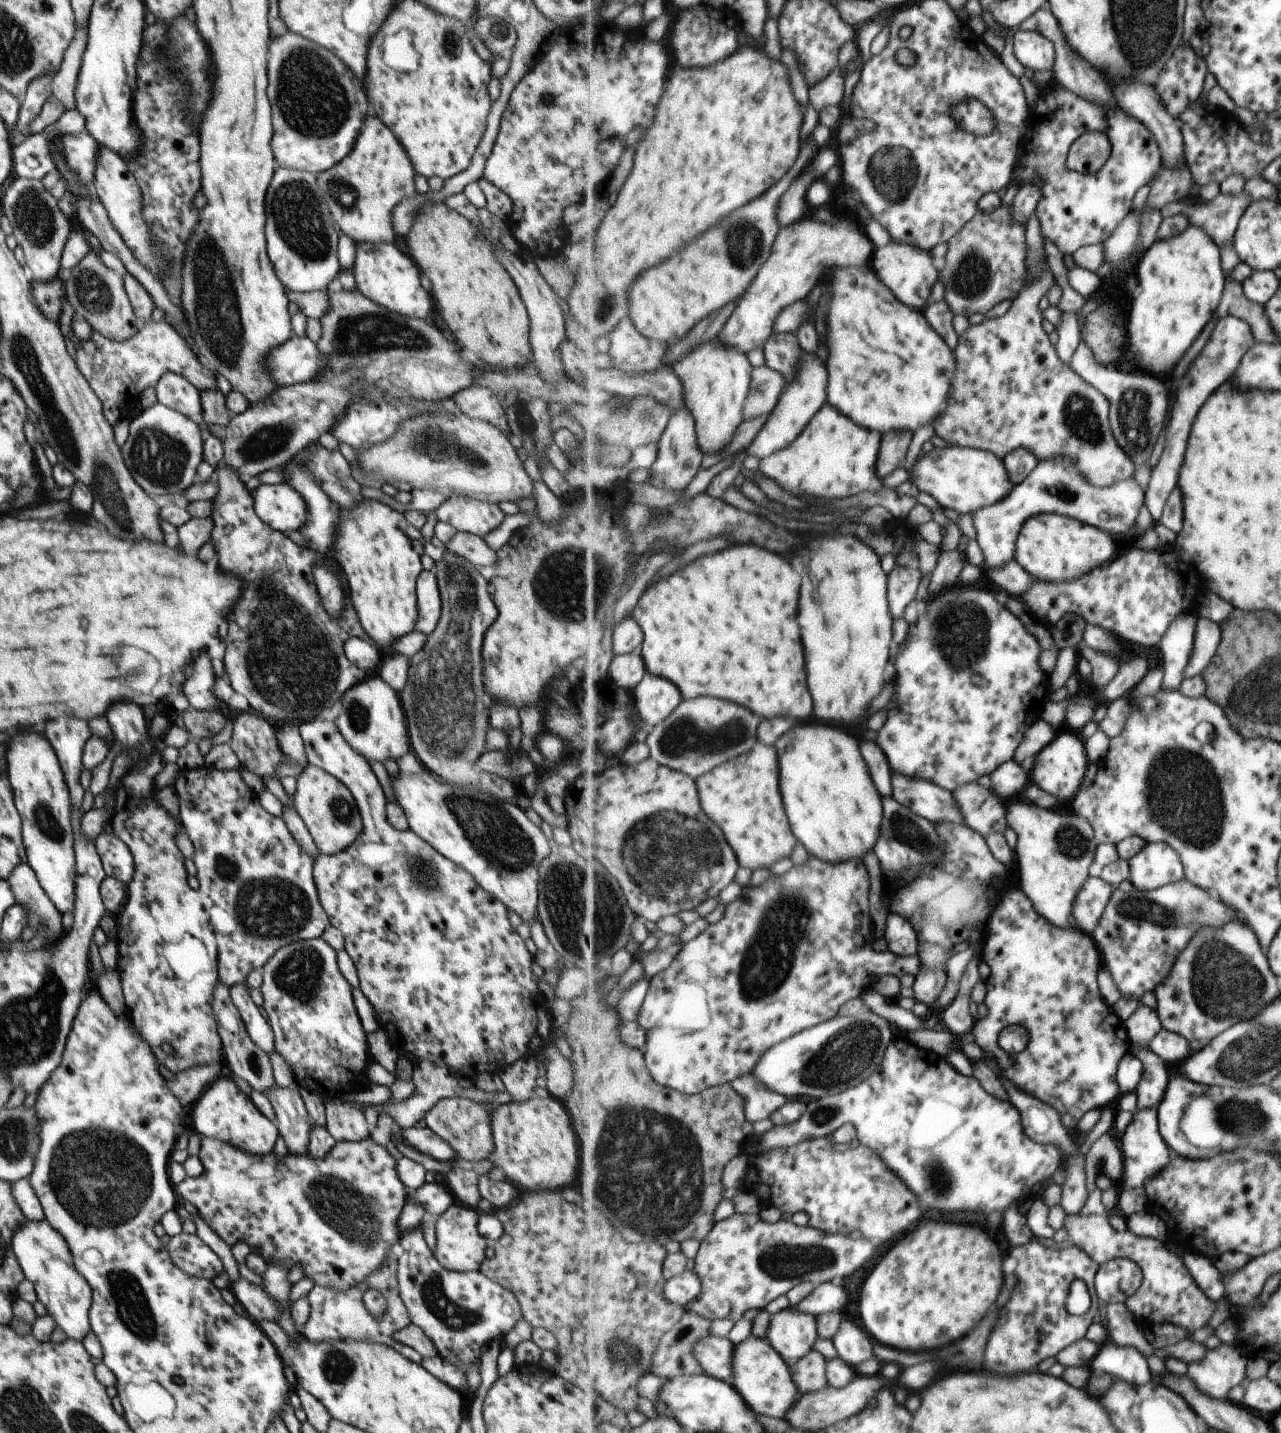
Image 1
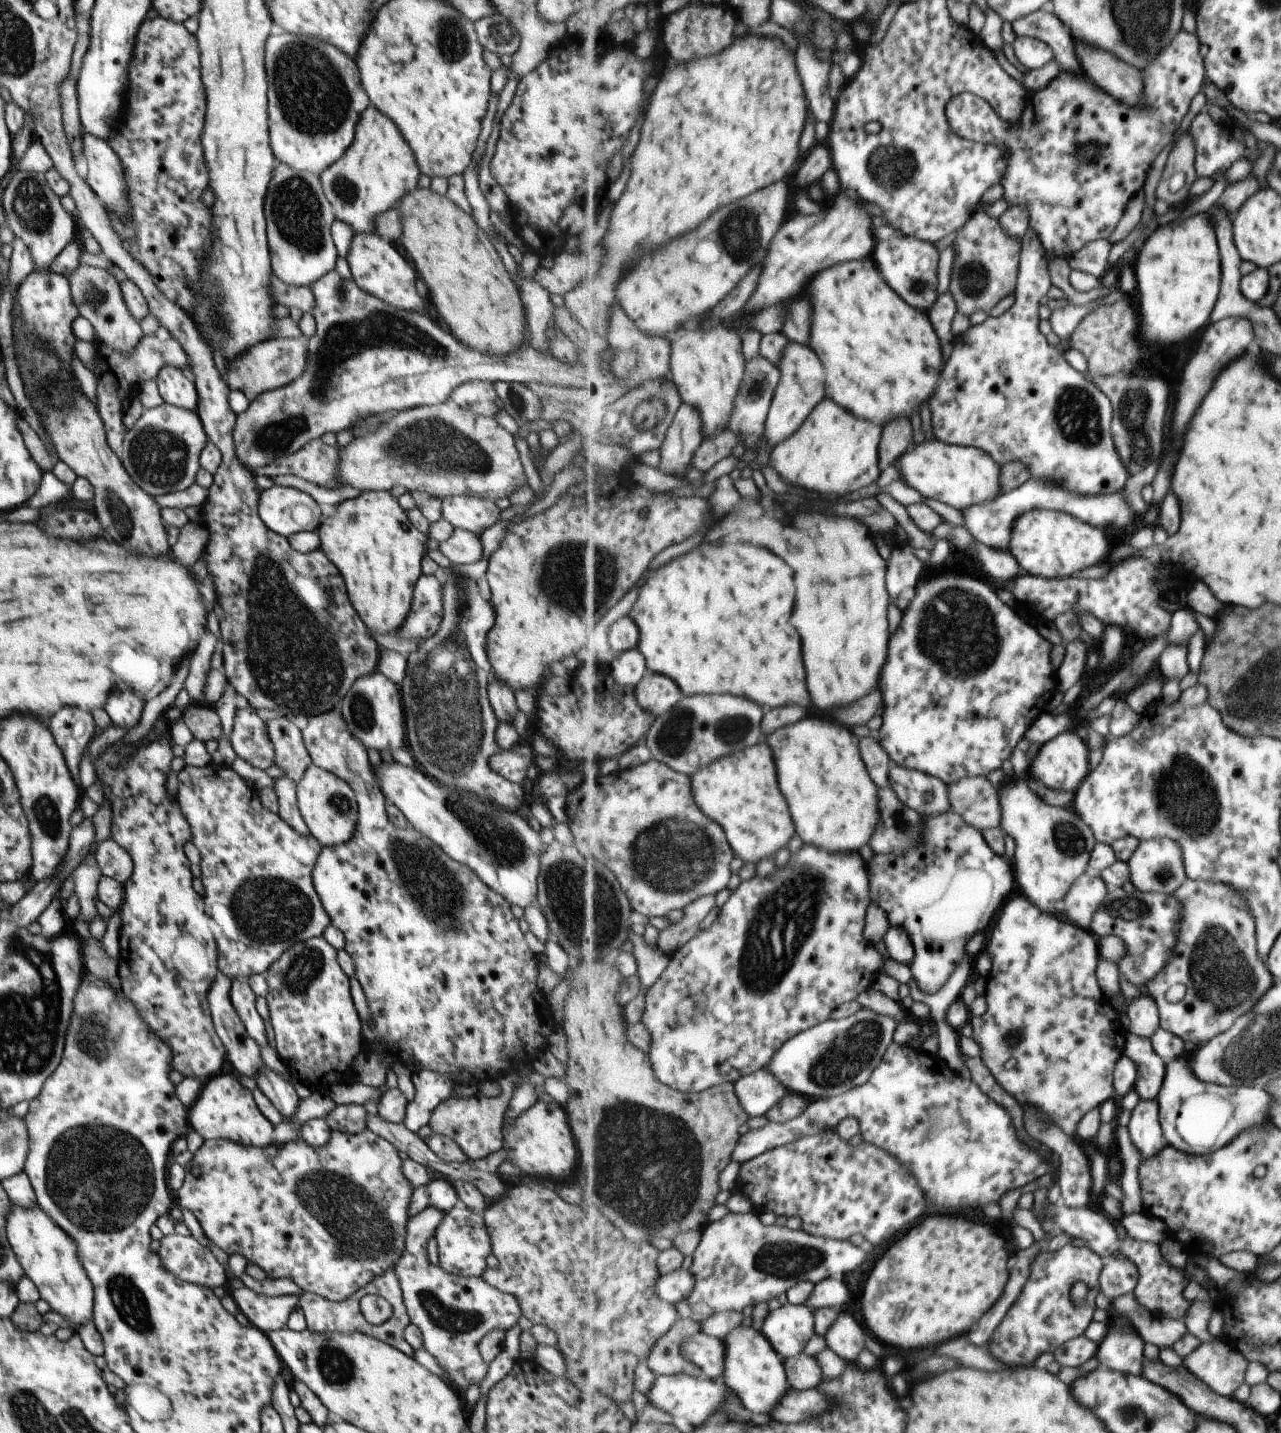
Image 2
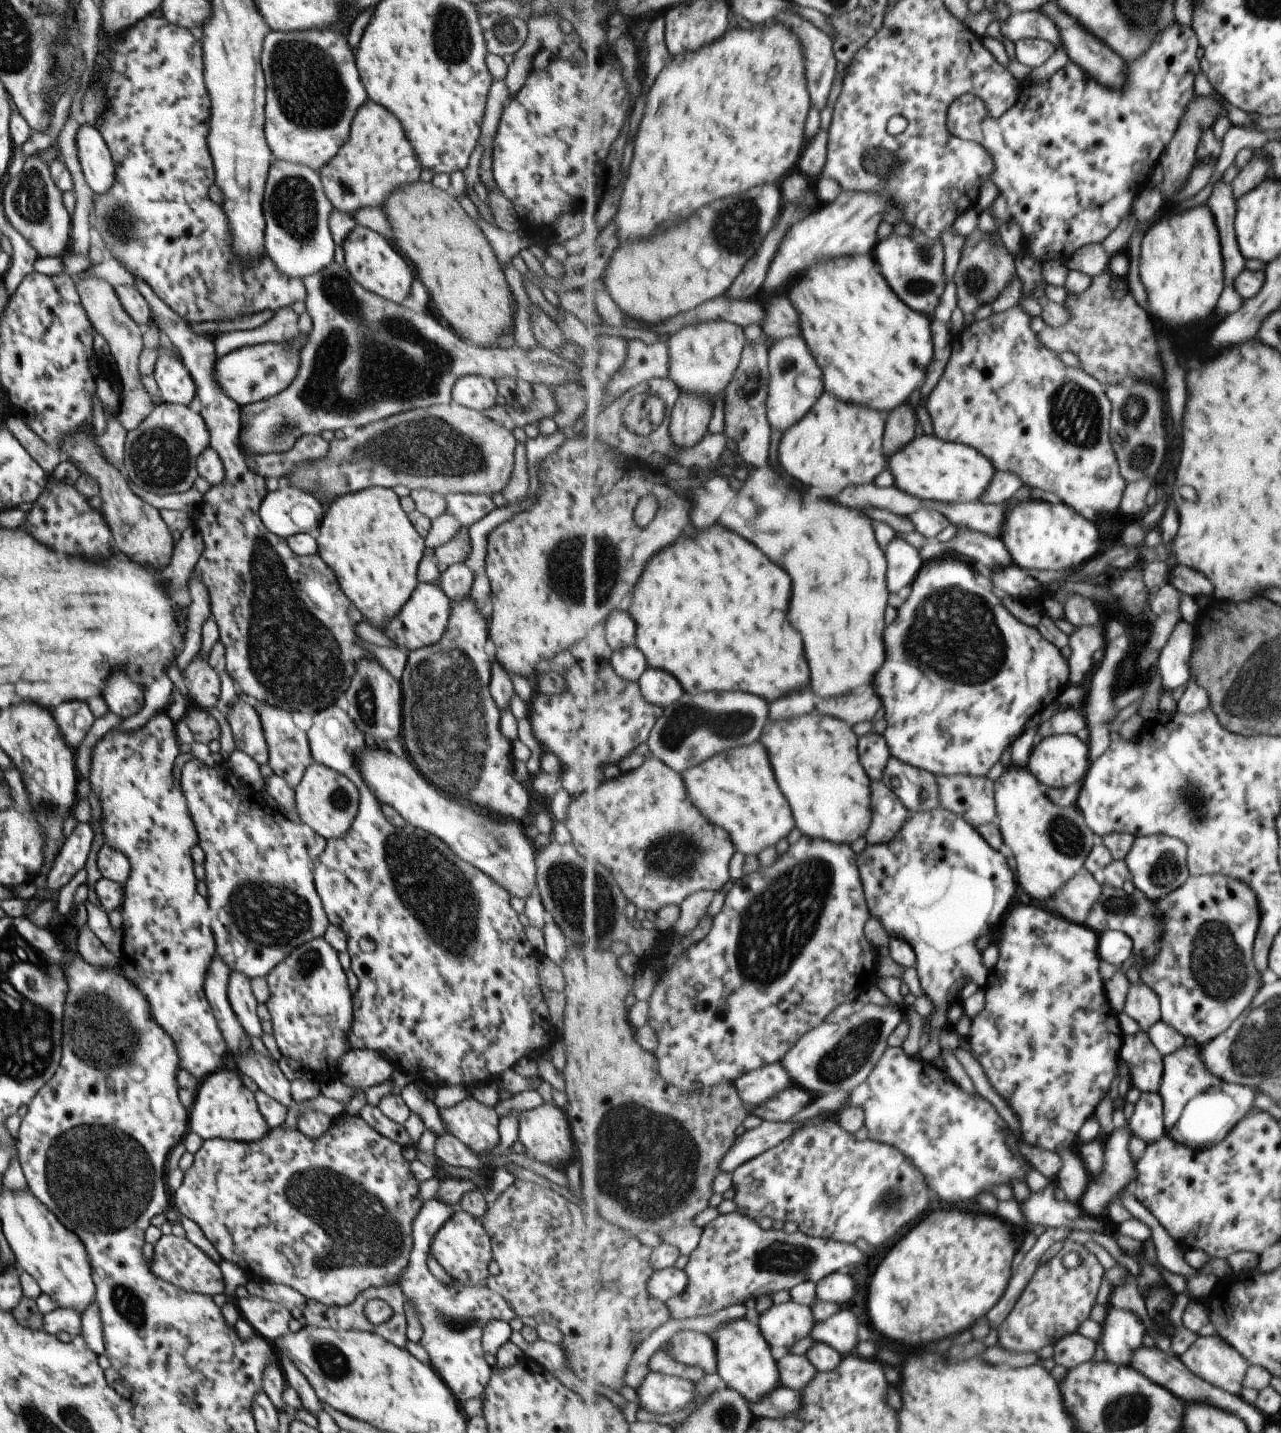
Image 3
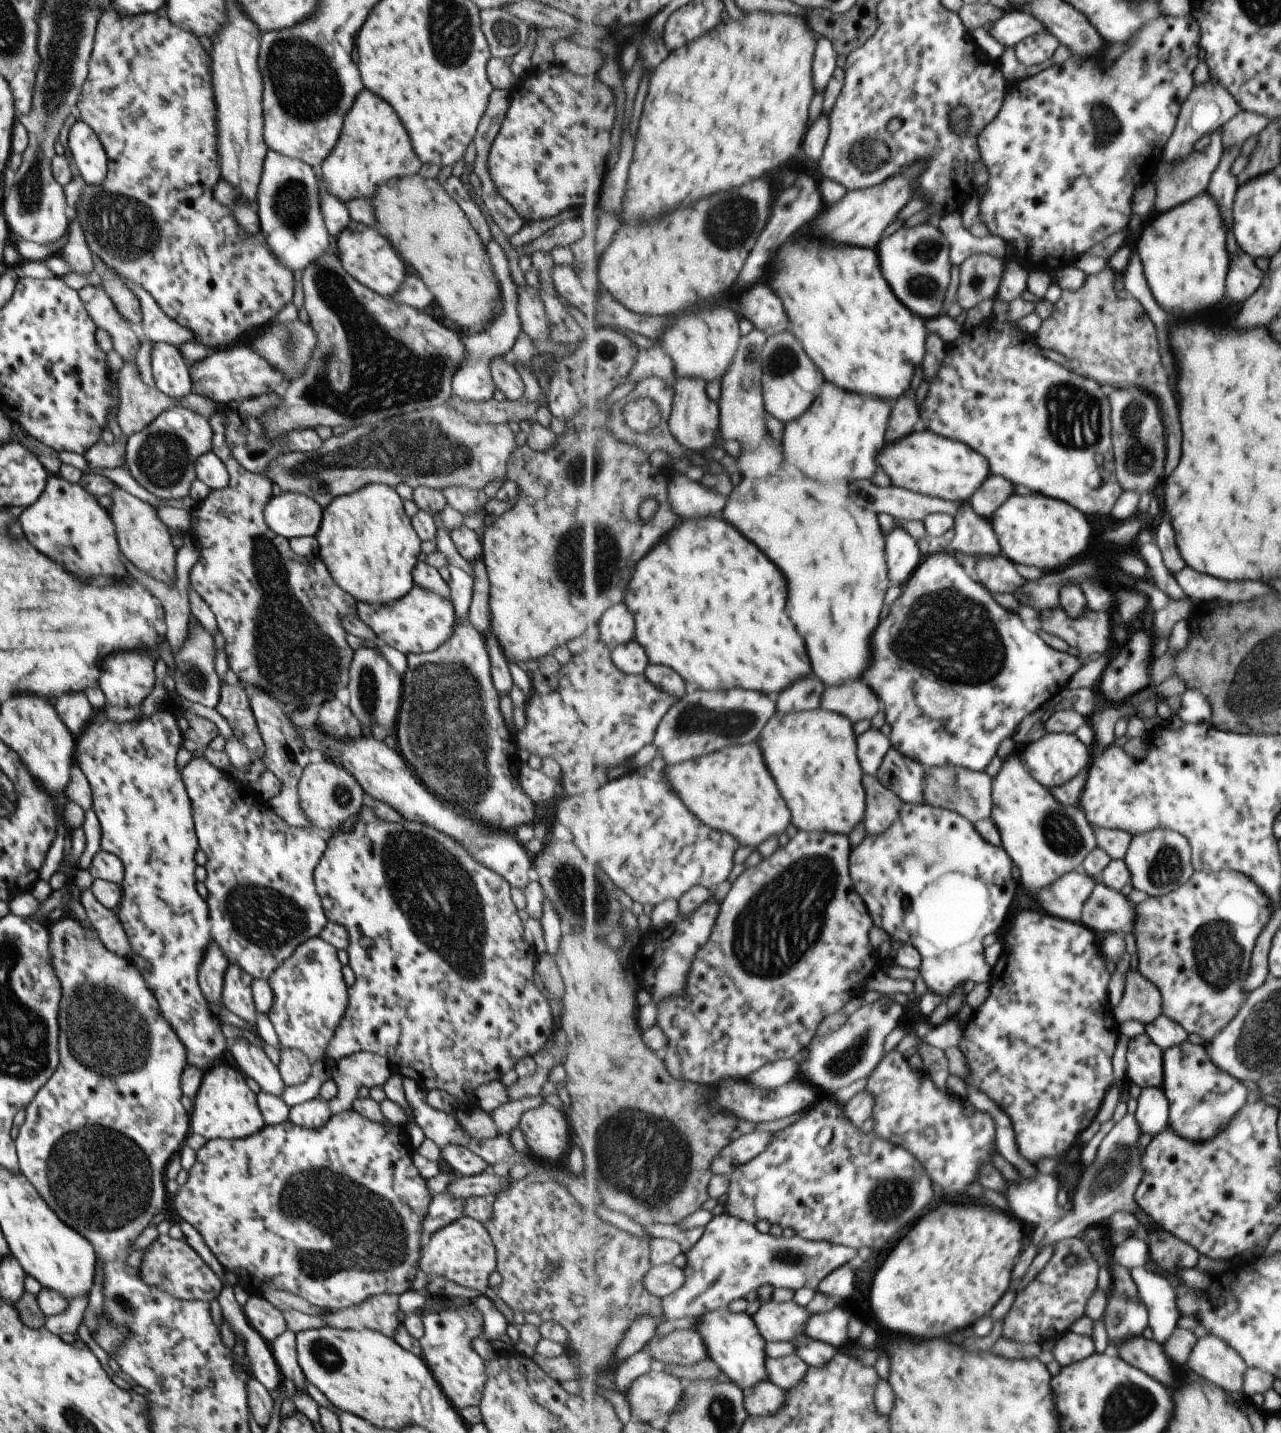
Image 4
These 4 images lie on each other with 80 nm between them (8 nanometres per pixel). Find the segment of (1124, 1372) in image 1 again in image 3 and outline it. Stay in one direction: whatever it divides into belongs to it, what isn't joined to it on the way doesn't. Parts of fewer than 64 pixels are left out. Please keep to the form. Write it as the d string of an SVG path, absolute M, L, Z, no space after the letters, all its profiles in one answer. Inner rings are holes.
M1109 1305L1104 1322L1102 1345L1107 1361L1118 1365L1131 1365L1133 1351L1144 1344L1148 1330L1144 1318L1132 1310Z

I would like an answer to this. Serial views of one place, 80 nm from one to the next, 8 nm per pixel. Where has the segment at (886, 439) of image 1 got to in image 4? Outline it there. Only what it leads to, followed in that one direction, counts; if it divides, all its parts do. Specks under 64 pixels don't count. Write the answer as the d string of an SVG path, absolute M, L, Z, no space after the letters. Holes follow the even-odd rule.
M909 388L901 400L897 400L893 408L893 422L889 422L889 442L905 438L920 427L920 410L917 410L917 396L915 390Z

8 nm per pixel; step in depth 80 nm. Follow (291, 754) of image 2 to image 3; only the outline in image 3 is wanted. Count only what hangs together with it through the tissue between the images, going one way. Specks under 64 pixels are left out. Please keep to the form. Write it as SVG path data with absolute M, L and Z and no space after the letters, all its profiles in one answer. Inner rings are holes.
M250 696L245 698L245 702L249 702L257 710L256 713L260 720L262 733L268 749L266 765L273 771L273 775L280 777L289 787L297 787L305 768L312 763L306 732L295 727L287 711L272 707L267 703L257 702Z

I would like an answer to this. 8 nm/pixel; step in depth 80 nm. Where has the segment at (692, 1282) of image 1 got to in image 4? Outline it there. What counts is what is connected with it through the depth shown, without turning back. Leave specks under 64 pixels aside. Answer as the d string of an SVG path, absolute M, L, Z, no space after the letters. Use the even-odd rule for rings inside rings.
M673 1264L652 1266L646 1274L644 1286L647 1291L661 1299L666 1299L675 1292L681 1290L687 1282L687 1276L681 1268Z

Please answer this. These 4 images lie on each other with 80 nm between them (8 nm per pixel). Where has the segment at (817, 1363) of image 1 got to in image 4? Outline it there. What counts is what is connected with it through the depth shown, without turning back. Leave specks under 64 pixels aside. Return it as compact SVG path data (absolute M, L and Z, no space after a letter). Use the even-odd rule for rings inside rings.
M796 1353L782 1358L769 1357L769 1381L789 1391L807 1376L809 1368L809 1364Z

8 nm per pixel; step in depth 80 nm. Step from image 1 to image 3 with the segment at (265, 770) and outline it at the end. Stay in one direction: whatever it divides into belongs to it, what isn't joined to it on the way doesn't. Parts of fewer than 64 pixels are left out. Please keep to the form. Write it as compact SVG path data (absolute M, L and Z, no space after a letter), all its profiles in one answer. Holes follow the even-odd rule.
M237 696L224 717L229 723L235 748L247 754L258 766L265 765L268 749L255 709Z

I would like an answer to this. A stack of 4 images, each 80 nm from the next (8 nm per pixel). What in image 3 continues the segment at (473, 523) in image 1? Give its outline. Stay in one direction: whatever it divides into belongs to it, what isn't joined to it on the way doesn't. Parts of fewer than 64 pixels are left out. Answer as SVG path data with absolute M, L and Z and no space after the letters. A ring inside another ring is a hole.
M448 493L444 500L444 514L451 516L457 526L466 529L496 509L489 495Z

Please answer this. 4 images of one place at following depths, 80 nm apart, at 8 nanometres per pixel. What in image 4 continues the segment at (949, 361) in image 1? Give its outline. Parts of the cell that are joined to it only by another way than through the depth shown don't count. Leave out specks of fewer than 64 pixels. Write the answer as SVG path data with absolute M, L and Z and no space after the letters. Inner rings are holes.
M797 232L777 250L771 264L769 284L785 304L793 334L797 334L805 352L819 366L827 380L859 394L871 394L889 400L899 398L909 390L915 376L915 366L921 366L927 354L927 322L905 308L893 294L881 272L880 258L875 249L833 244L817 248L817 242L825 240Z

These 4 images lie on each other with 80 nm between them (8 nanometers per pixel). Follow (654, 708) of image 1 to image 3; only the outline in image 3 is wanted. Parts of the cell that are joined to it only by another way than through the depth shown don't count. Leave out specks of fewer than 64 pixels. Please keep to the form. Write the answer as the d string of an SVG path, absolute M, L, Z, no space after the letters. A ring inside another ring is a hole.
M649 667L638 680L648 701L661 705L664 710L677 702L686 692L682 682L673 673Z

